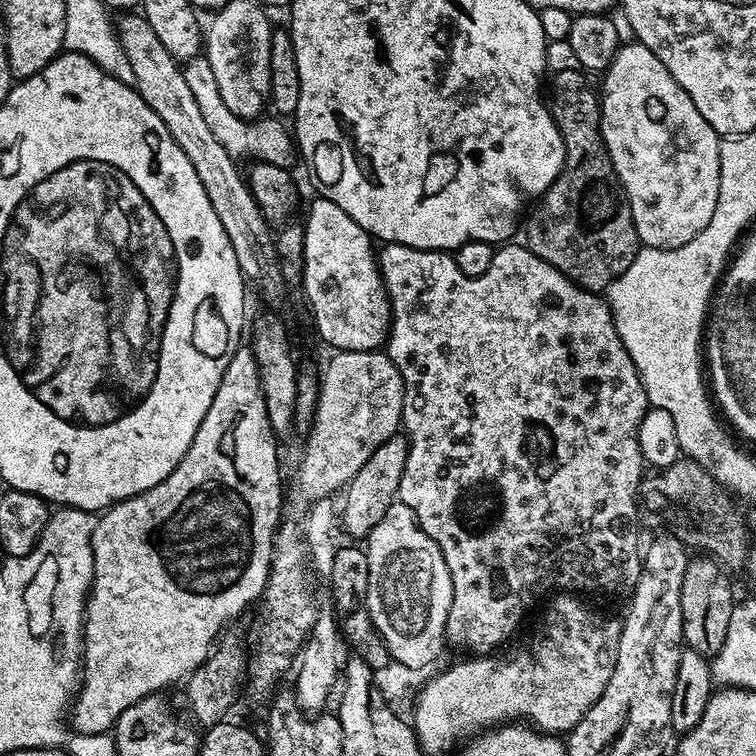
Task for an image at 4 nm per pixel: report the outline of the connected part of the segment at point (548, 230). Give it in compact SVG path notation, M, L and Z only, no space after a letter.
M562 70L551 77L550 111L564 139L564 168L556 181L544 191L539 201L540 213L530 217L525 228L523 225L522 236L524 232L526 247L534 255L570 277L581 288L604 290L623 274L630 262L634 262L642 245L636 233L628 196L616 176L604 147L604 139L600 136L600 101L593 85L592 88L588 85L587 78L583 71L574 70Z

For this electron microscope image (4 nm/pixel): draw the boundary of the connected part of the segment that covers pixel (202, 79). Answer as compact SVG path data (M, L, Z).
M201 54L193 60L187 61L183 65L183 70L186 83L194 93L194 102L198 102L198 110L202 110L203 120L210 125L214 138L218 138L218 142L222 142L222 146L226 146L226 150L234 158L253 156L251 158L253 161L267 161L271 157L268 155L272 152L272 148L268 144L274 143L275 140L284 140L287 136L289 139L290 132L289 129L288 132L284 129L285 121L283 119L243 120L238 114L234 114L234 110L230 110L230 106L226 106L226 101L222 99L222 94L218 91L218 81L214 79L214 69L210 67L207 55Z

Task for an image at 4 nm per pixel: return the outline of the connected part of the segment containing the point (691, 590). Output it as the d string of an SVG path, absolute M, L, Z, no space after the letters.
M696 554L689 559L686 570L682 574L682 634L684 644L691 651L706 657L713 657L722 650L722 642L726 642L726 630L730 627L730 614L734 597L732 584L728 581L729 573L725 571L719 560L713 560L707 554Z

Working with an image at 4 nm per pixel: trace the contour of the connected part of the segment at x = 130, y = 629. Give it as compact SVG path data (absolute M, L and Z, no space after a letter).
M241 346L236 349L234 358L230 358L230 366L226 366L226 374L222 374L222 382L218 386L218 394L210 402L210 410L206 410L206 418L202 418L202 426L198 426L198 434L194 434L194 442L190 442L190 450L178 462L178 466L158 486L146 490L129 500L113 504L97 519L92 535L92 589L88 592L88 603L84 606L84 651L82 653L82 679L78 691L70 705L70 724L76 732L82 734L102 734L115 729L116 720L134 702L144 696L155 696L165 691L167 684L175 680L183 681L185 677L196 671L208 659L217 643L218 637L225 631L224 624L236 620L252 603L259 601L268 584L268 572L272 569L272 546L274 533L281 523L280 517L280 464L276 461L277 437L272 435L270 418L266 414L266 402L262 398L262 386L258 378L258 362L254 358L251 347Z

